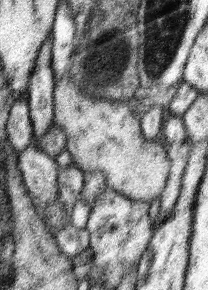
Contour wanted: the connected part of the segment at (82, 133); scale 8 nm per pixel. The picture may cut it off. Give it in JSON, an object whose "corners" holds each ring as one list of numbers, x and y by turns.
{"corners":[[67,72,54,85,53,125,65,131,65,149,70,153,73,165,85,173,85,179,91,173,101,171,107,187,134,201,151,202,161,195,170,173,170,159,161,144,161,138,159,141,146,141,142,137,140,121,132,115,126,103,82,94]]}

